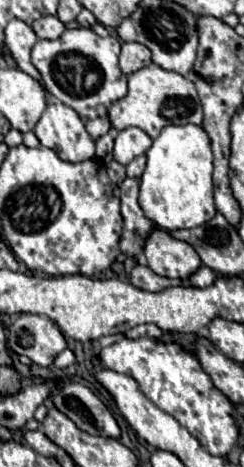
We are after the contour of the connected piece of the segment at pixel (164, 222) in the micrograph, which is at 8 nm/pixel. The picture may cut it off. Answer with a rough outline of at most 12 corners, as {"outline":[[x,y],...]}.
{"outline":[[199,125],[147,151],[139,205],[165,231],[213,219],[213,153]]}

